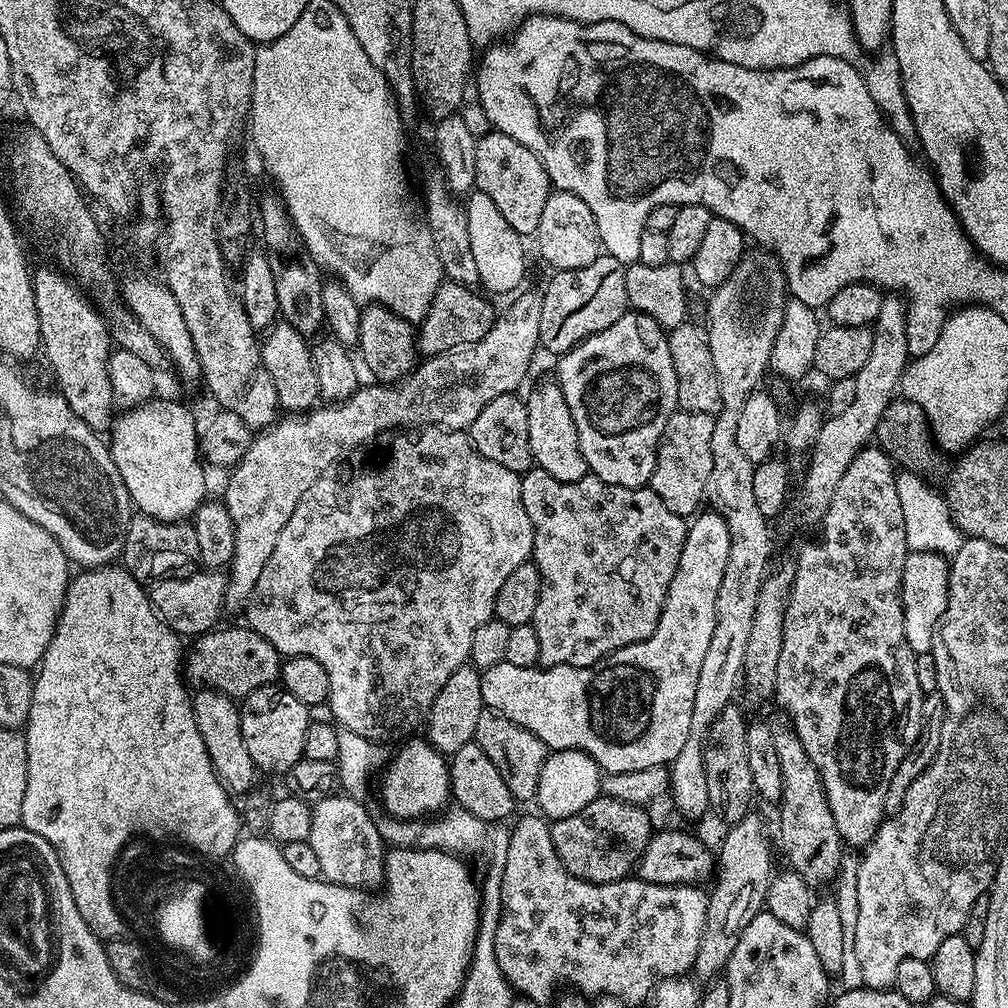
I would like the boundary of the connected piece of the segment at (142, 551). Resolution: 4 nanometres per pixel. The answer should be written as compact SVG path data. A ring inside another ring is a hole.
M143 514L133 515L124 539L122 567L141 582L186 578L201 567L194 526L190 522L156 520Z

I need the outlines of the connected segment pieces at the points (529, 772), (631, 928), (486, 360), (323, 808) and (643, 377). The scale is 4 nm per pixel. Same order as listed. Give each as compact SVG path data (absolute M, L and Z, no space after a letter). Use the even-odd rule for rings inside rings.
M485 708L482 714L478 714L478 730L474 743L482 746L486 758L494 762L498 774L502 774L502 779L506 781L506 787L515 800L535 801L538 778L542 774L546 758L550 755L550 749L539 738L530 734L530 730L518 726L518 722L506 718L506 714L498 714L492 708Z
M535 815L522 817L513 828L510 828L506 862L500 883L502 902L500 903L498 934L494 938L494 952L498 954L498 966L502 966L502 974L508 979L513 993L519 994L525 1000L534 1001L538 1006L551 1005L561 986L567 986L579 992L581 996L589 998L613 996L625 1002L631 1002L631 1000L644 1002L651 997L656 985L662 981L687 977L694 966L694 958L698 958L698 946L702 946L702 930L706 926L706 910L708 909L708 892L703 887L694 884L647 884L639 878L617 880L615 884L591 884L574 878L568 872L558 870L549 821L543 815Z
M521 291L515 297L516 301L509 306L505 312L501 311L496 317L494 326L490 330L490 334L486 334L486 338L482 338L473 344L466 346L458 346L449 352L443 352L437 356L427 357L423 362L417 363L415 369L408 373L403 380L398 380L394 384L382 384L379 382L369 383L367 386L361 386L353 396L341 400L339 404L325 403L323 406L317 406L303 414L284 414L277 419L276 423L269 428L257 431L252 437L252 445L250 450L246 450L246 454L240 459L240 463L235 468L231 469L228 480L228 485L224 488L224 496L222 495L222 503L226 506L230 522L234 526L234 546L232 547L232 563L227 569L226 575L228 578L228 589L224 595L225 601L229 605L243 605L247 601L248 596L254 590L254 586L258 582L258 574L262 574L262 566L266 566L266 562L270 558L270 554L274 554L274 542L278 542L278 534L282 534L282 526L286 526L286 522L290 522L290 514L294 514L294 506L298 506L298 502L302 498L302 494L306 494L306 490L310 490L310 486L314 486L314 482L318 482L321 476L329 471L328 468L335 460L340 460L347 454L351 448L356 448L359 444L364 444L367 440L375 438L379 432L391 433L393 430L408 430L411 424L415 426L439 426L441 428L451 428L453 430L468 430L471 429L474 418L478 418L478 414L482 414L482 410L486 406L486 402L494 402L494 398L498 398L498 394L506 394L507 392L516 392L519 389L519 384L528 376L528 367L532 364L532 355L538 352L540 348L540 331L542 330L542 302L543 295L537 292Z
M333 794L311 805L312 821L308 841L322 866L322 877L330 884L347 888L372 890L384 879L386 845L380 837L374 816L360 805L361 801L347 794Z
M635 310L625 312L614 326L606 326L598 334L586 338L581 344L576 344L568 352L559 357L560 369L554 372L555 379L562 386L562 394L566 398L566 406L570 406L570 414L574 417L574 426L578 426L578 446L582 450L582 458L586 458L588 471L597 476L602 482L610 482L614 486L626 486L627 488L643 488L651 481L652 471L656 465L656 447L660 441L662 430L670 418L670 414L678 408L678 374L674 374L674 358L670 358L670 346L668 345L668 332L660 327L654 318Z

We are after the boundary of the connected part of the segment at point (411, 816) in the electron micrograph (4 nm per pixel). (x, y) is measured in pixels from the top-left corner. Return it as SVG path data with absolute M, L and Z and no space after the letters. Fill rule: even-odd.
M416 739L401 743L404 745L394 752L382 772L384 781L380 784L380 796L384 799L383 811L398 820L419 820L447 809L450 804L452 787L445 753L428 743L427 739Z

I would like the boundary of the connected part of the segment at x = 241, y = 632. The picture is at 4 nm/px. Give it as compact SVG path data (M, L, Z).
M217 626L210 632L191 641L192 649L186 652L186 676L193 685L207 686L233 698L243 698L254 690L280 679L282 657L262 634L253 628L223 628Z

